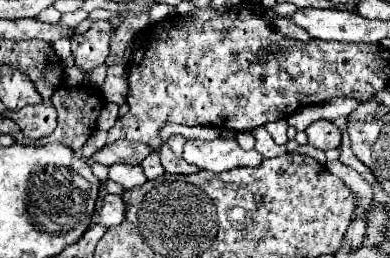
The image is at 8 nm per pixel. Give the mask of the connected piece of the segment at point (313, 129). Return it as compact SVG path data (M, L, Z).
M329 120L313 122L305 132L307 132L309 144L319 148L319 150L339 148L339 144L341 144L341 130Z

